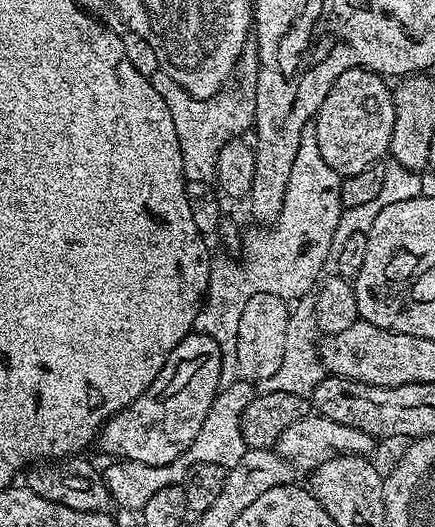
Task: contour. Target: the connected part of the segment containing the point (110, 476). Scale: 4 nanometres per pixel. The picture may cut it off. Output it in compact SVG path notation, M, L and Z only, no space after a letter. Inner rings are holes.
M240 378L231 382L231 386L221 388L199 434L195 436L195 440L191 442L189 448L183 454L179 454L179 458L175 458L175 462L167 462L163 466L147 466L143 462L134 460L110 463L113 465L107 470L104 469L103 475L112 503L116 507L118 504L121 508L139 510L156 492L163 490L163 486L184 484L191 466L195 466L199 462L212 462L215 466L223 466L226 470L235 467L239 463L239 458L243 458L246 450L241 419L249 403L253 401L254 395L254 385L250 381Z

